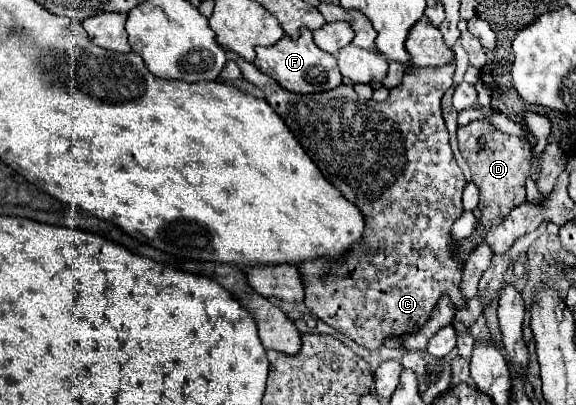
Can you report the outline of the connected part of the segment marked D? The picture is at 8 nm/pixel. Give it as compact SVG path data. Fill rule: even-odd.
M470 121L464 127L458 127L458 143L462 157L468 161L472 171L472 181L480 191L478 209L482 211L482 217L474 229L474 233L462 241L456 241L456 255L460 263L468 259L468 255L482 243L482 235L500 221L506 219L510 209L524 203L524 185L526 179L532 177L532 161L534 161L534 149L528 141L522 141L514 135L498 131L490 121Z

